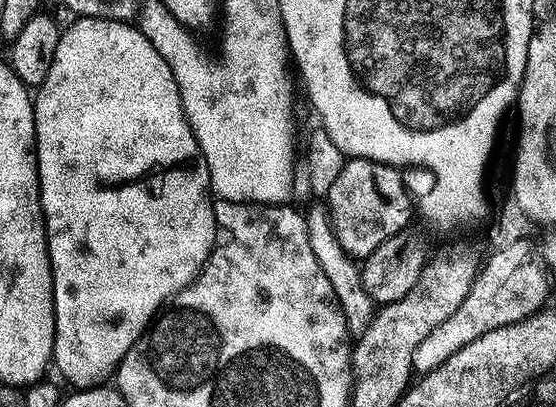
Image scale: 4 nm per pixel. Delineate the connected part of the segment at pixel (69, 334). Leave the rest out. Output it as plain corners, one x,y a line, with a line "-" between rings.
76,16
71,26
64,28
59,35
57,51
53,55
53,67
49,67
49,75
45,75
43,82
38,85
37,92
33,97
35,106
35,162
39,165
39,201
43,204
43,221
47,225
47,250
51,260
51,274
53,275
53,287
55,288
55,352
53,354
54,368
59,368
59,373
76,390
97,389
106,386
114,378
115,370
118,369
121,359
134,345
139,344
141,338
146,334
153,318
162,310
171,298
191,284
203,271
203,265
209,259
212,249
215,247
217,226
215,223
215,207
211,191
211,180
209,179
209,167
205,163
205,155
201,155
201,147
193,135
193,131
187,122
187,116
181,103
181,95
177,91
177,79
173,79
173,71
169,71
169,63
157,55
157,47
145,39
143,32
134,24
125,21
110,21
104,17
81,17

